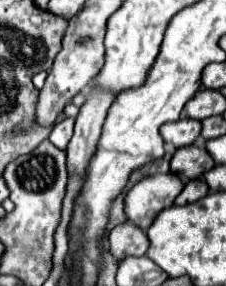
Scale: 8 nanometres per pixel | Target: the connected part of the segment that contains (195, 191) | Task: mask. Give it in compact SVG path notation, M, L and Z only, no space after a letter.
M202 178L190 180L190 182L184 186L184 190L178 194L176 204L178 204L178 206L184 206L184 204L190 204L190 202L196 202L196 200L204 198L206 194L208 194L208 186L206 186L206 182L204 182Z

